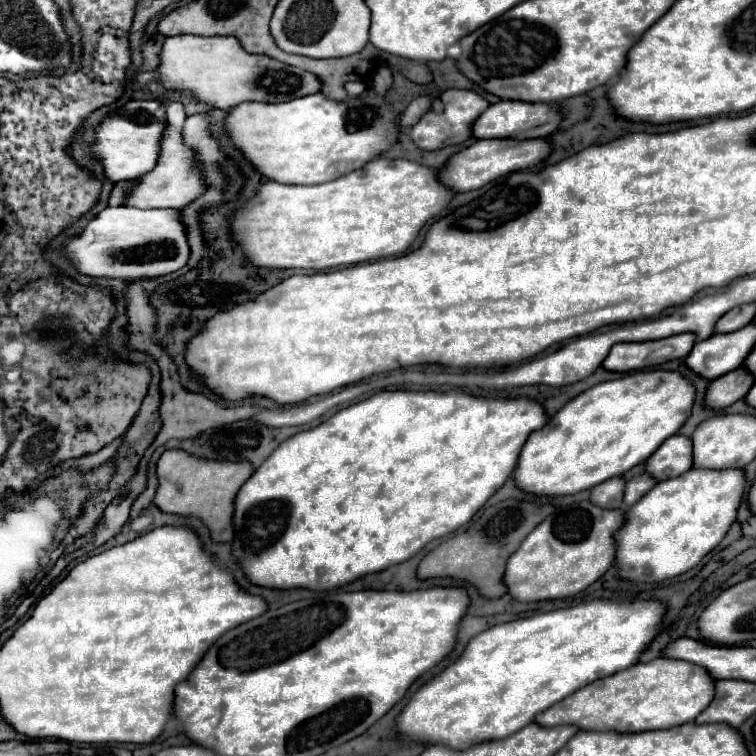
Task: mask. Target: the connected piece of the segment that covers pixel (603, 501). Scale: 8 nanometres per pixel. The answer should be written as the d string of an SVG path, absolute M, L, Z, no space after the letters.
M612 477L592 489L590 501L596 503L598 507L604 507L604 509L624 507L624 503L622 503L624 487L626 487L626 481L622 477Z

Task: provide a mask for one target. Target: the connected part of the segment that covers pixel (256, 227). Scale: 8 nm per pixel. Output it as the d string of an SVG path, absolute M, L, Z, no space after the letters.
M378 157L348 175L320 185L284 185L268 181L258 195L248 201L232 223L234 239L242 245L248 259L264 267L280 269L332 269L384 257L396 257L410 249L420 229L430 219L448 209L456 191L440 181L440 169L408 159Z

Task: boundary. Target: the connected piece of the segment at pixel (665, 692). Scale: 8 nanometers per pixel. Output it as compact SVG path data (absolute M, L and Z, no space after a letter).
M658 657L650 663L636 663L636 667L630 667L628 671L620 671L608 679L598 679L596 683L590 683L588 687L572 693L570 697L562 699L548 711L540 713L536 717L536 723L548 723L548 727L554 727L556 723L576 723L580 729L594 729L594 731L620 731L620 733L632 733L632 731L648 731L648 729L670 729L674 725L682 725L686 721L694 721L708 703L712 703L714 695L714 683L716 679L708 675L704 667L696 667L688 661L680 659L666 659Z

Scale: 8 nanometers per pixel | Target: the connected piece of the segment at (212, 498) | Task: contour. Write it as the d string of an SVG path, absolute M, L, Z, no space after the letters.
M168 449L158 459L158 493L154 503L166 513L178 515L196 515L212 531L214 541L232 541L234 539L234 499L254 473L254 465L248 461L214 461L202 459L182 449Z

